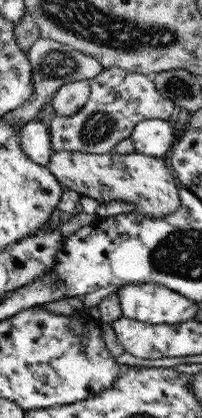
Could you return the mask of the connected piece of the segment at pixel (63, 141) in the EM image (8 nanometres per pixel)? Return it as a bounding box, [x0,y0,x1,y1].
[47,67,177,154]

